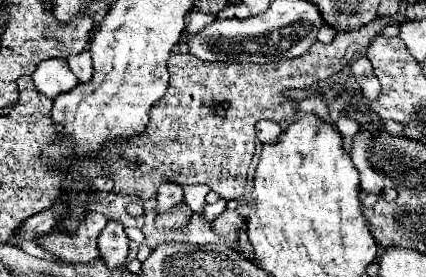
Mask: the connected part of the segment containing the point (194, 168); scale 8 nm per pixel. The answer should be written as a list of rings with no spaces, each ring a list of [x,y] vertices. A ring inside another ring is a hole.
[[[386,17],[374,19],[366,29],[338,33],[330,45],[314,41],[302,57],[284,61],[282,65],[214,65],[198,61],[190,53],[172,53],[168,59],[170,85],[166,95],[152,105],[146,131],[126,143],[116,143],[102,151],[102,165],[106,165],[106,169],[82,159],[68,171],[66,181],[106,175],[114,181],[114,193],[136,195],[140,199],[154,199],[164,179],[176,185],[204,183],[222,199],[242,197],[248,167],[256,149],[256,123],[260,119],[282,121],[292,117],[298,109],[298,101],[286,97],[284,91],[308,89],[314,83],[332,77],[346,67],[356,53],[364,53],[370,39],[388,23],[394,21]],[[216,105],[222,105],[226,113],[216,115]]]

